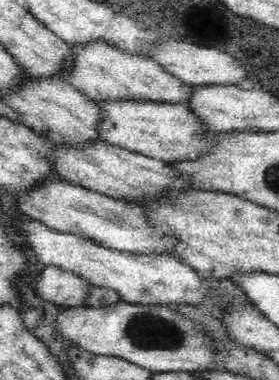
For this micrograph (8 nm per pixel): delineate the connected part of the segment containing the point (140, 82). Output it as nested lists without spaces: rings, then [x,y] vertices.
[[[96,42],[90,46],[74,47],[76,67],[68,80],[90,100],[100,101],[154,101],[168,104],[188,104],[193,87],[162,68],[156,60],[144,56],[131,56],[110,44]]]

